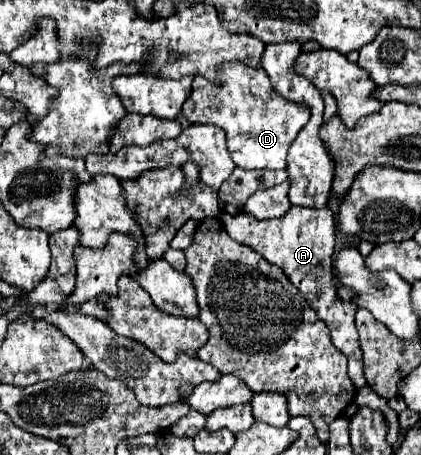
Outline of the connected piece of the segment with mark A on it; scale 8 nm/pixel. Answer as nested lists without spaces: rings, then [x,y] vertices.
[[[293,206],[287,216],[283,218],[267,218],[257,220],[251,214],[229,216],[221,214],[223,228],[231,238],[237,242],[249,244],[251,248],[259,250],[271,264],[279,266],[285,276],[305,294],[311,308],[317,312],[319,320],[323,320],[329,328],[331,342],[349,358],[349,376],[357,388],[365,386],[363,374],[363,360],[359,354],[359,340],[355,328],[355,310],[357,304],[353,300],[345,302],[337,296],[337,284],[333,282],[333,250],[335,250],[335,236],[337,236],[337,222],[335,214],[325,208],[299,208]]]

